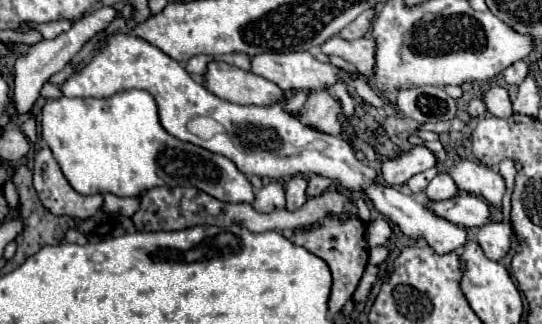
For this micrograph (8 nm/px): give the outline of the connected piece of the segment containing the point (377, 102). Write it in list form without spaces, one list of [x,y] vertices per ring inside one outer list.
[[[355,78],[353,79],[353,87],[362,99],[372,106],[380,108],[386,105],[386,100],[378,96],[376,91],[365,81]]]

